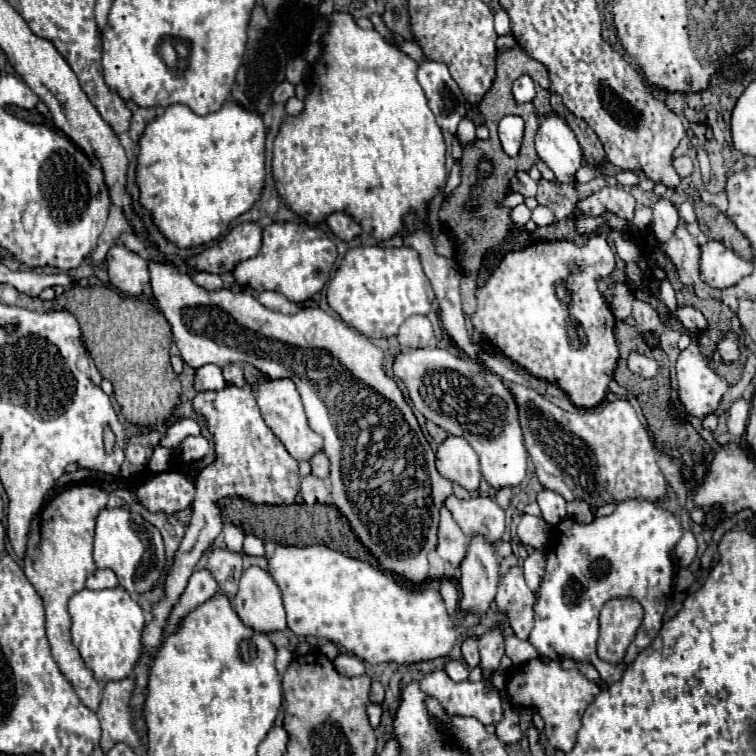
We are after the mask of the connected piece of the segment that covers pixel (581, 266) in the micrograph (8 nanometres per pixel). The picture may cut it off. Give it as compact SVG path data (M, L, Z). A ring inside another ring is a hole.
M593 234L583 248L577 248L569 240L533 242L519 252L509 252L487 284L477 288L477 312L471 316L471 322L475 330L485 334L507 358L535 378L543 378L567 392L575 406L595 408L605 398L619 358L613 334L615 316L597 288L597 278L609 276L613 270L615 256L603 234Z

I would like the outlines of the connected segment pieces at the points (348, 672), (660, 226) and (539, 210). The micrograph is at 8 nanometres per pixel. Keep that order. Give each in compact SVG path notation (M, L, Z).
M339 654L333 664L337 666L337 670L341 670L341 674L345 676L361 676L365 672L365 666L363 662L357 658L357 656L351 656L351 654Z
M659 200L653 206L653 234L659 244L665 244L679 224L677 208L669 200Z
M541 204L533 210L531 218L537 222L537 226L549 226L549 224L555 222L555 214L551 212L551 208L549 206L541 206Z

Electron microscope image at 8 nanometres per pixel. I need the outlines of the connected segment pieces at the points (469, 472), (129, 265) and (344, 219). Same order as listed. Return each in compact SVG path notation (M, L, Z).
M449 436L437 448L437 470L443 478L457 482L467 492L479 490L479 458L469 442L465 442L465 438Z
M113 246L109 250L107 268L111 284L127 296L141 296L149 284L147 262L125 246Z
M335 212L327 218L327 226L331 228L331 232L345 240L345 242L351 242L355 236L361 234L361 226L349 216L349 214L343 214L343 212Z

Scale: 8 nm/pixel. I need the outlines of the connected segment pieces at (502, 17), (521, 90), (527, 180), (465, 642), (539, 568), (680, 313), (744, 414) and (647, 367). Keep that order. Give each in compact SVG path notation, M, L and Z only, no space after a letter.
M499 10L497 14L495 14L495 32L499 34L499 36L505 36L505 34L511 34L511 26L509 26L509 16L503 12L503 10Z
M519 76L515 82L513 82L513 98L517 104L523 104L523 102L531 102L535 98L535 84L529 76Z
M517 172L511 178L511 190L519 192L523 196L535 196L537 194L537 182L527 172Z
M467 636L461 640L461 654L463 654L463 660L475 668L479 664L479 650L477 650L477 636Z
M535 550L533 554L529 554L523 562L523 574L525 574L525 582L527 586L537 592L539 588L539 582L543 578L543 572L545 572L545 554Z
M691 306L677 308L677 310L675 310L675 316L681 320L681 324L683 324L689 332L699 334L699 332L703 332L703 330L707 328L707 320L705 320L705 316L703 316L699 310L691 308Z
M743 398L735 400L733 406L729 408L729 412L725 414L725 418L727 418L731 436L741 438L745 434L745 426L747 426L747 418L749 418L749 404Z
M631 352L631 356L629 356L629 368L631 368L635 374L643 376L643 378L653 378L653 376L657 376L657 372L659 372L659 364L657 364L653 358L641 356L641 354L637 354L637 352Z

